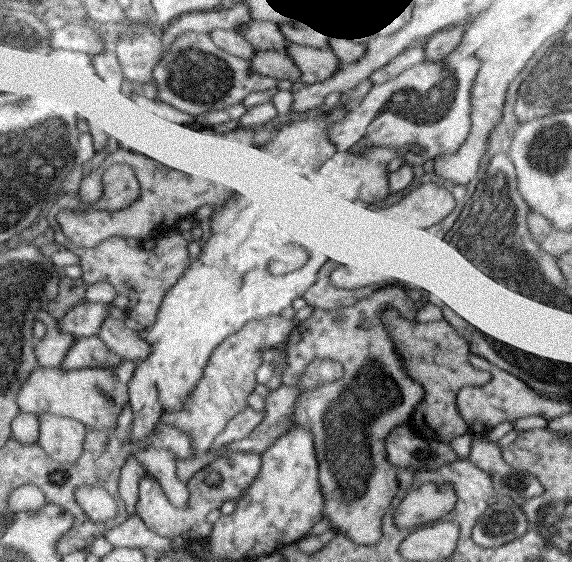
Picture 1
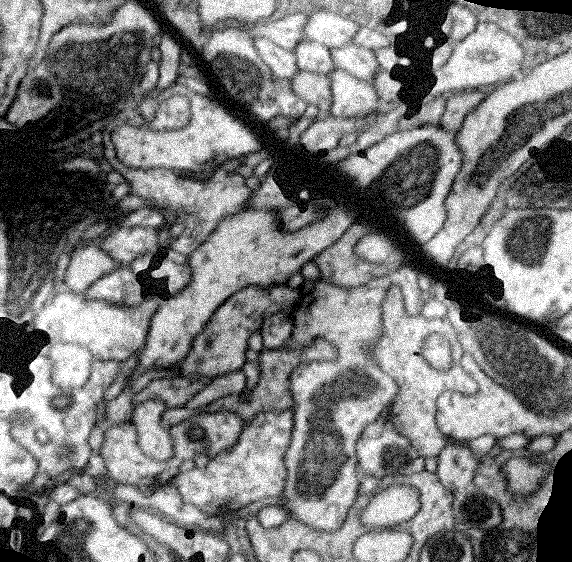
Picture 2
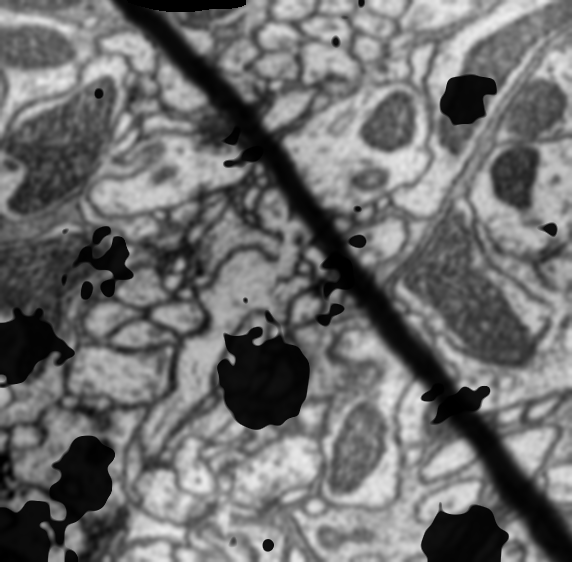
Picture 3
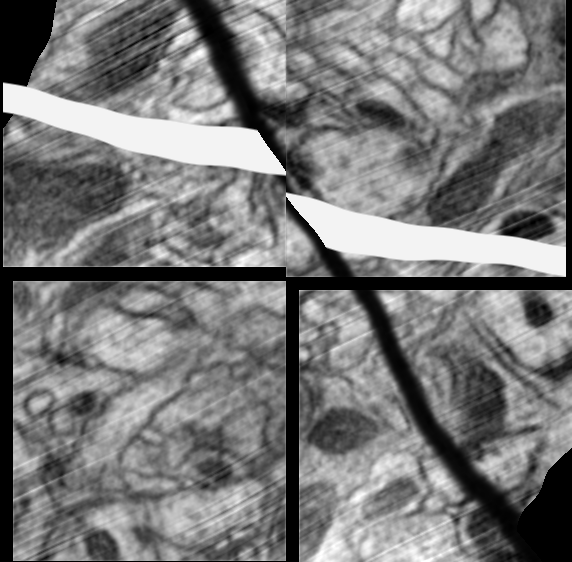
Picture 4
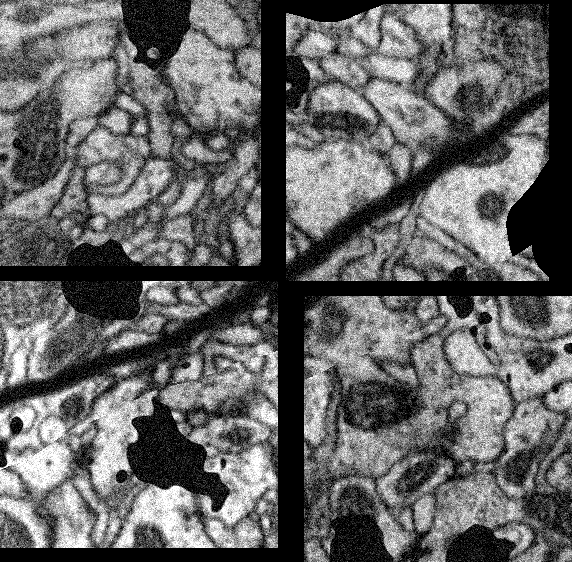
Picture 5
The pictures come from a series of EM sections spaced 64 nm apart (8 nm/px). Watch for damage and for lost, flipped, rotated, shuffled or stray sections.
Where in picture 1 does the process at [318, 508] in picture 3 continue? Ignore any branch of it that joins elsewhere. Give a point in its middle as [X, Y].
[311, 544]

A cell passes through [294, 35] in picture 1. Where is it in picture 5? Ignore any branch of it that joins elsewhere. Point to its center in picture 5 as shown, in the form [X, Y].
[349, 71]

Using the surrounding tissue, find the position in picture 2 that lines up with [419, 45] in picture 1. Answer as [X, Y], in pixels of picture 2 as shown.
[450, 95]

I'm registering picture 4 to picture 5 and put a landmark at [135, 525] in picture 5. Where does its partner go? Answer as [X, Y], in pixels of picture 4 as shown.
[92, 531]

